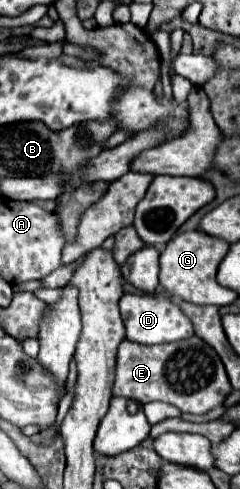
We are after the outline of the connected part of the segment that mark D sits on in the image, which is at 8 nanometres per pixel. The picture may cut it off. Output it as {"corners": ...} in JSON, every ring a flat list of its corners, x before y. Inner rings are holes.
{"corners":[[161,289,157,297,151,295,123,295,119,301,121,319,127,329,127,339,141,343,141,345,157,345,157,343,171,343,179,339,187,339,193,335,193,325,183,317,179,307,165,297,165,291]]}

